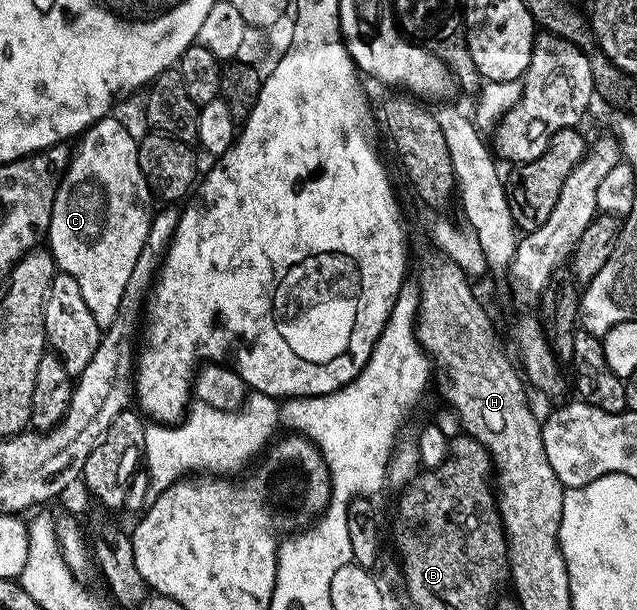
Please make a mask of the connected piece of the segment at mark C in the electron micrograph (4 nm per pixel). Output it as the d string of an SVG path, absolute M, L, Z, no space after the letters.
M115 115L93 122L78 138L77 144L79 146L70 154L67 170L59 179L45 241L58 272L68 273L77 279L77 287L81 287L81 296L85 298L85 307L93 311L93 319L97 319L100 327L106 327L117 319L121 295L125 295L125 283L129 283L137 255L141 255L145 247L153 216L152 210L147 210L147 200L152 200L153 194L147 188L145 175L141 175L136 134L131 134Z

